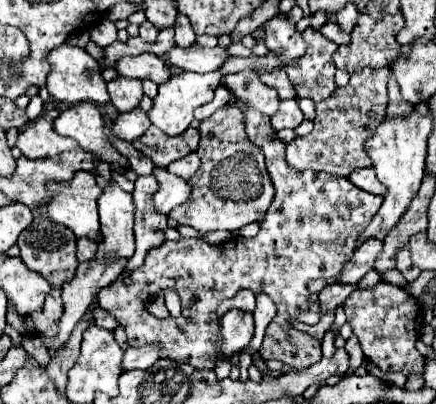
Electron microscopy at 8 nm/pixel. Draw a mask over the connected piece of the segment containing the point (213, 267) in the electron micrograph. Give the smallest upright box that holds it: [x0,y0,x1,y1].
[99,110,383,370]

